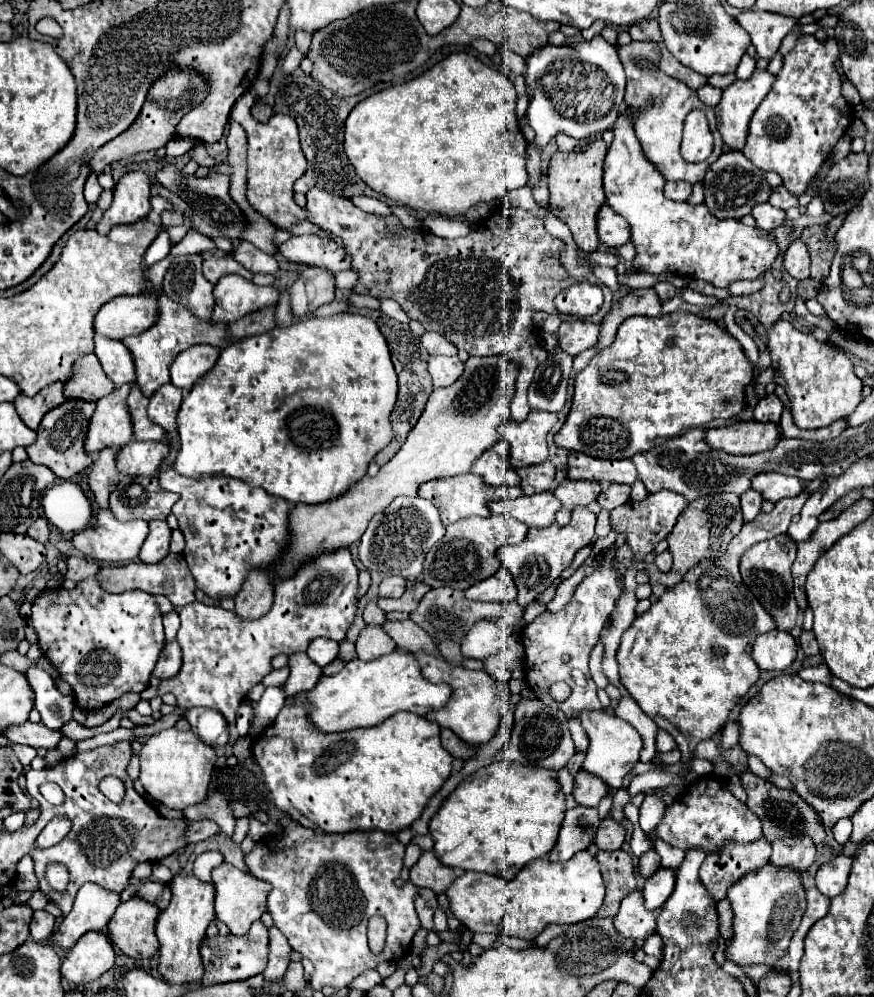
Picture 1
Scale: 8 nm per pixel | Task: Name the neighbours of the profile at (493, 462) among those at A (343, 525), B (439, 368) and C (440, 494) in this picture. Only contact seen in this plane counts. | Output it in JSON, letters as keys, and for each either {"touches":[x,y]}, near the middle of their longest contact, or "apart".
{"A":{"touches":[481,454]},"B":"apart","C":{"touches":[485,483]}}

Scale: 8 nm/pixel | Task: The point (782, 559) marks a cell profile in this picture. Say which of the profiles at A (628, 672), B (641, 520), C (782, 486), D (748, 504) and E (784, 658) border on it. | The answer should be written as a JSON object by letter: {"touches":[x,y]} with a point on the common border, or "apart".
{"A":{"touches":[748,586]},"B":"apart","C":"apart","D":"apart","E":{"touches":[783,629]}}

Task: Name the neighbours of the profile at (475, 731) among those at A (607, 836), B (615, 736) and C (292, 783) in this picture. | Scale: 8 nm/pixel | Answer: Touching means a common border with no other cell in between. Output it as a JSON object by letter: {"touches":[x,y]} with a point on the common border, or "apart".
{"A":"apart","B":"apart","C":{"touches":[432,721]}}

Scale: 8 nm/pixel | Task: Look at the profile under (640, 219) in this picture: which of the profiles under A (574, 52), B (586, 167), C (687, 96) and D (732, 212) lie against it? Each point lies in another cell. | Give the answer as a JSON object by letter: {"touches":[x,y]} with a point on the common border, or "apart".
{"A":{"touches":[616,118]},"B":{"touches":[602,175]},"C":{"touches":[641,146]},"D":{"touches":[717,217]}}

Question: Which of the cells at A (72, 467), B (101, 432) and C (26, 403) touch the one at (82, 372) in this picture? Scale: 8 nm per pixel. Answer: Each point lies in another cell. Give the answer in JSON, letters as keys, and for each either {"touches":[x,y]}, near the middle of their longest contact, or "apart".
{"A":{"touches":[81,400]},"B":{"touches":[105,395]},"C":{"touches":[63,392]}}

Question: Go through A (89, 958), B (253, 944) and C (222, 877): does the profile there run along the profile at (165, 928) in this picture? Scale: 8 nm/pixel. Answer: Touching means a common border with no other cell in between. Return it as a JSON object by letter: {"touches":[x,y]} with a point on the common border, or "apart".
{"A":"apart","B":{"touches":[201,959]},"C":{"touches":[214,898]}}

